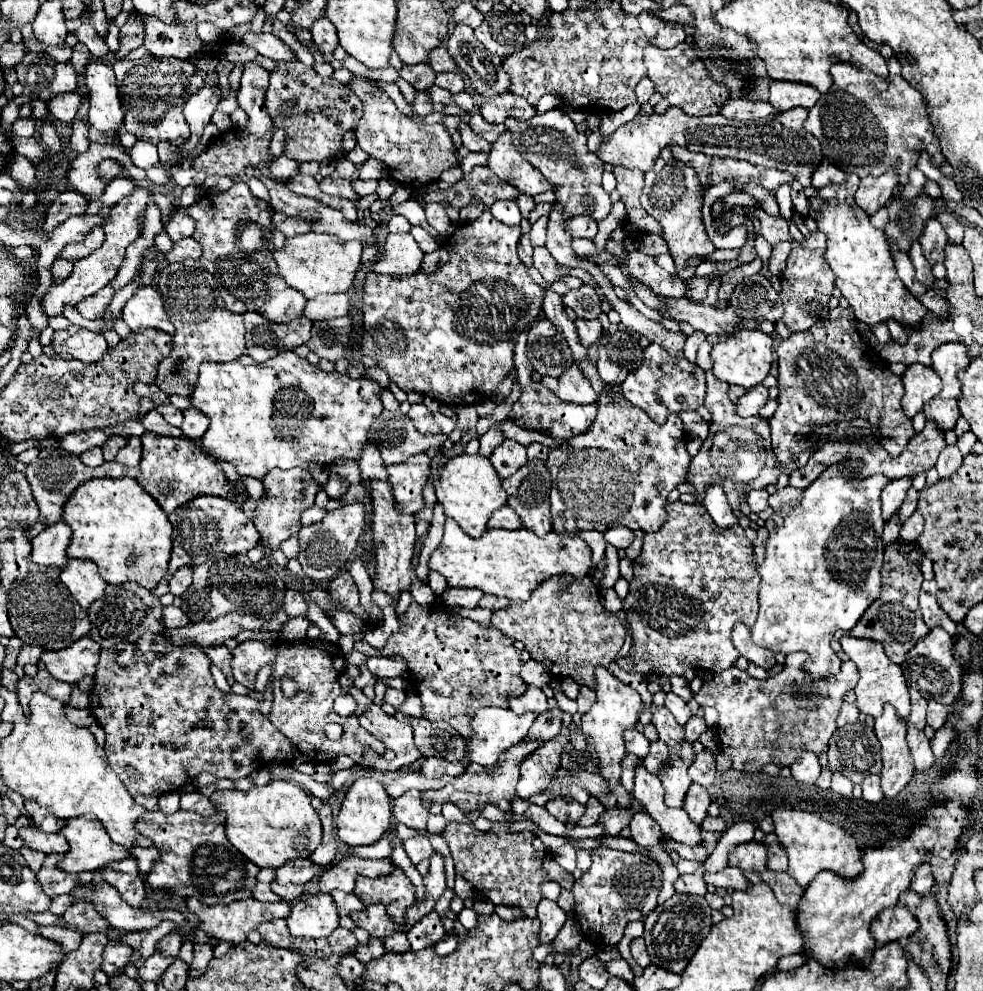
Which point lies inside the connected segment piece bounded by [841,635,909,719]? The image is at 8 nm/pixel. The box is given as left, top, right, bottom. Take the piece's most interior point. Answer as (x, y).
(881, 681)

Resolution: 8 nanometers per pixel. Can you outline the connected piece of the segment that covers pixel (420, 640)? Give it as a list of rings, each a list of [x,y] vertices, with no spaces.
[[[439,601],[429,605],[411,603],[405,615],[399,615],[401,629],[399,641],[389,637],[381,655],[399,653],[409,663],[411,683],[423,701],[423,713],[431,721],[447,721],[459,735],[471,737],[471,715],[479,707],[507,707],[507,695],[521,695],[525,683],[519,677],[521,659],[513,641],[495,627],[481,627],[469,619],[457,619],[461,625],[449,625],[445,605]]]

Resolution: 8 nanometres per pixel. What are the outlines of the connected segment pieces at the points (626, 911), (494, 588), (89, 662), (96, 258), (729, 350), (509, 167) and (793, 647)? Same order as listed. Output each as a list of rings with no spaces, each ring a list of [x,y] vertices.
[[[605,847],[593,849],[591,859],[591,869],[583,873],[571,889],[575,895],[577,921],[583,935],[597,947],[615,947],[623,939],[627,923],[643,921],[657,907],[657,895],[661,889],[661,867],[641,853],[625,853]]]
[[[445,519],[443,541],[431,553],[431,559],[429,559],[429,569],[441,573],[447,579],[449,587],[477,587],[483,593],[501,595],[511,601],[515,599],[527,601],[531,591],[539,583],[549,579],[551,575],[561,575],[561,573],[571,573],[573,577],[589,575],[589,565],[591,565],[589,547],[577,535],[561,535],[551,531],[549,535],[537,537],[533,531],[527,531],[525,527],[521,527],[521,529],[487,529],[479,539],[471,539],[463,533],[463,529],[455,523],[455,519]]]
[[[83,637],[67,649],[45,651],[41,655],[41,661],[55,679],[65,683],[77,683],[85,675],[95,673],[99,651],[101,647],[95,641],[91,641],[89,637]]]
[[[137,187],[133,189],[133,193],[129,197],[125,197],[119,205],[113,207],[113,213],[109,217],[109,223],[103,227],[107,239],[103,241],[103,245],[93,251],[91,255],[83,257],[83,259],[77,259],[75,261],[75,267],[73,267],[73,273],[61,283],[61,285],[51,285],[43,297],[43,311],[47,317],[53,317],[53,315],[63,315],[65,307],[75,307],[81,299],[89,297],[89,295],[95,295],[101,287],[105,287],[119,271],[123,259],[125,259],[125,249],[129,243],[133,243],[137,237],[139,237],[139,231],[141,231],[141,213],[147,209],[147,203],[153,199],[153,191],[147,189],[147,187]]]
[[[743,329],[735,337],[713,347],[713,351],[711,351],[713,373],[717,379],[721,379],[729,385],[739,385],[739,387],[751,389],[751,387],[759,385],[769,375],[771,363],[773,363],[773,351],[771,349],[773,349],[771,335],[767,335],[763,331]]]
[[[505,131],[491,147],[487,167],[499,179],[515,185],[519,191],[523,191],[527,195],[535,197],[545,191],[555,191],[555,185],[547,177],[543,177],[543,173],[539,173],[539,169],[531,167],[531,163],[527,163],[527,159],[523,159],[519,155],[509,131]]]
[[[845,459],[843,463],[835,463],[831,467],[827,467],[827,471],[823,471],[823,475],[819,475],[819,479],[815,479],[803,493],[803,499],[801,499],[801,505],[793,511],[793,515],[785,517],[783,519],[783,525],[777,527],[777,533],[773,533],[769,539],[767,539],[767,553],[765,553],[765,561],[763,565],[759,567],[759,575],[761,575],[761,591],[759,591],[759,613],[757,613],[757,621],[755,625],[751,627],[751,639],[759,645],[759,647],[765,647],[773,653],[795,653],[795,651],[805,651],[809,655],[807,663],[805,663],[805,669],[809,673],[813,673],[815,677],[829,677],[833,673],[839,671],[839,657],[835,655],[835,651],[831,649],[831,639],[835,635],[837,629],[843,629],[843,631],[851,631],[855,627],[855,623],[859,621],[859,617],[863,615],[863,611],[881,595],[881,575],[879,575],[879,569],[881,569],[881,561],[883,561],[883,517],[881,517],[881,501],[879,501],[879,493],[883,489],[883,485],[889,481],[884,475],[873,475],[869,477],[855,477],[853,473],[861,471],[863,467],[863,461],[861,459]]]

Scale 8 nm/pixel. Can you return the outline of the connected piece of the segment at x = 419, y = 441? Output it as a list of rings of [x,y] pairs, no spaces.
[[[381,413],[379,417],[375,417],[373,423],[371,423],[371,435],[369,435],[369,443],[375,443],[375,447],[379,447],[381,457],[387,465],[403,463],[411,455],[423,453],[431,447],[441,447],[445,441],[447,441],[447,435],[443,435],[443,433],[439,433],[439,435],[421,435],[415,429],[415,425],[411,423],[411,419],[407,419],[407,415],[399,415],[399,413],[391,413],[389,417]]]

